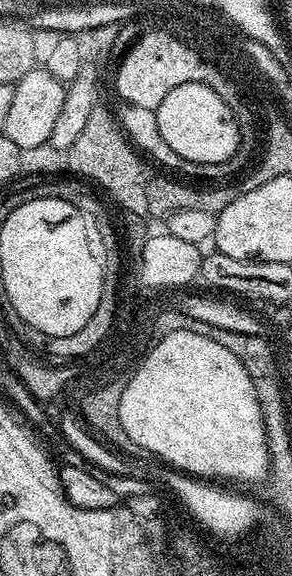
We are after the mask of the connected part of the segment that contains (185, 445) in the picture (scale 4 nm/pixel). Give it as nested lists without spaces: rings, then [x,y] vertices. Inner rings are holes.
[[[172,334],[164,344],[159,344],[158,350],[151,352],[151,356],[143,364],[141,374],[135,375],[134,382],[125,389],[125,402],[121,411],[125,417],[127,436],[135,444],[141,446],[142,451],[146,454],[159,452],[162,463],[178,463],[181,467],[186,468],[187,472],[195,472],[216,480],[230,478],[233,482],[257,482],[261,477],[264,479],[270,473],[268,436],[265,434],[264,416],[261,414],[260,404],[257,402],[253,379],[240,363],[238,356],[215,343],[214,340],[208,339],[207,336]]]

